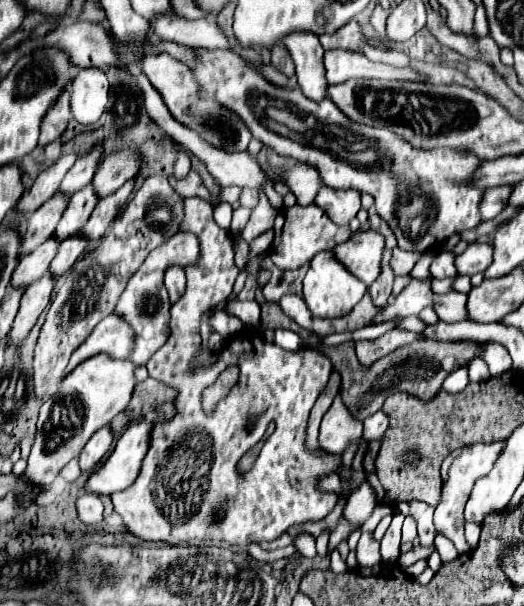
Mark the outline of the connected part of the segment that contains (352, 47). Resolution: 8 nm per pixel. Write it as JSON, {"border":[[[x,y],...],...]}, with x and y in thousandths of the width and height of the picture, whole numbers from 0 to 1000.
{"border":[[[668,35],[660,45],[645,48],[634,58],[611,58],[615,78],[626,81],[660,81],[660,84],[683,84],[691,81],[691,48],[679,35]]]}

